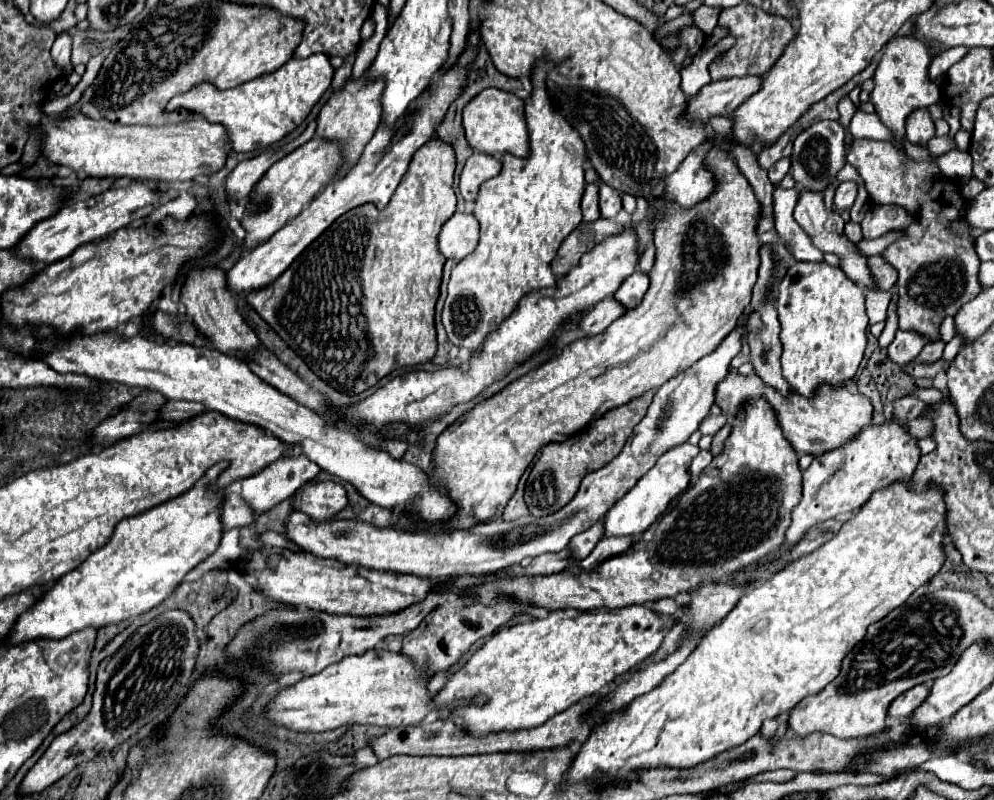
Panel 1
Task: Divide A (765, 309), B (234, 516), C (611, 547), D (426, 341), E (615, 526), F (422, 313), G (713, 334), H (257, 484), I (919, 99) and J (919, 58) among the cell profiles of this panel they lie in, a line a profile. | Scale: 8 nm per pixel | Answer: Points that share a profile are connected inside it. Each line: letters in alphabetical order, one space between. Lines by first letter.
A
B
C
D F
E
G
H
I J

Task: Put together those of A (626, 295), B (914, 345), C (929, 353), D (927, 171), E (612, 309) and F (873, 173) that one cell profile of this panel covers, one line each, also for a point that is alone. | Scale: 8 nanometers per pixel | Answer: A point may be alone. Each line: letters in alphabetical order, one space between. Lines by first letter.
A
B
C
D F
E

